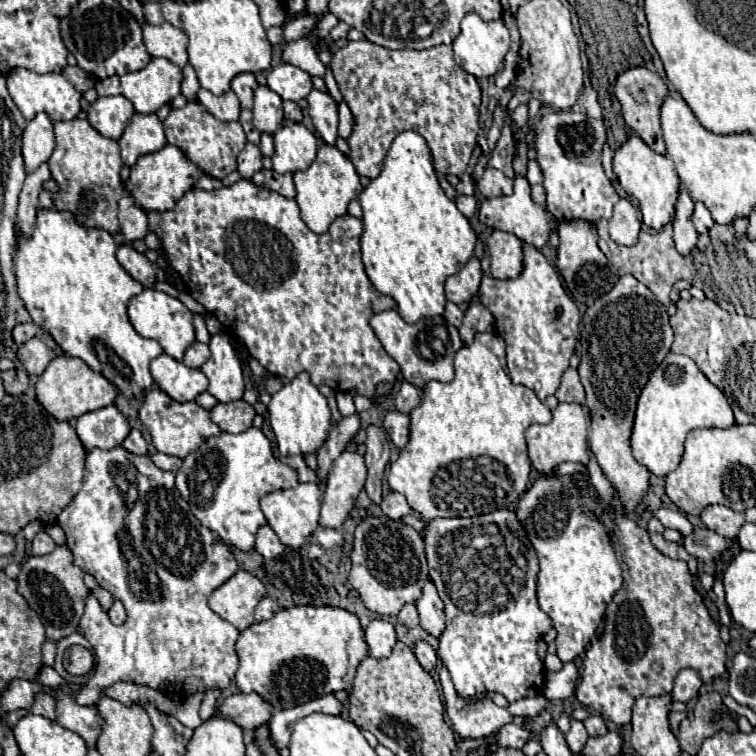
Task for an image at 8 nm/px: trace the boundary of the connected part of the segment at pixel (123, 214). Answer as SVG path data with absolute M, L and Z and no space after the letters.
M128 190L122 192L122 198L118 202L118 222L120 230L126 238L126 244L138 240L138 232L148 232L148 218L142 208L134 204L134 198Z

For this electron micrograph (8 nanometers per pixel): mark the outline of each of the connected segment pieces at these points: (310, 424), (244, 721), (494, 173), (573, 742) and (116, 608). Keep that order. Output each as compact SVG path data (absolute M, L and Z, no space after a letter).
M300 372L296 378L284 384L276 394L272 394L272 400L268 404L268 416L282 456L300 456L300 454L306 456L310 452L316 452L326 442L334 426L326 398L310 382L308 372Z
M256 692L232 694L218 708L220 708L220 714L226 714L226 718L234 718L234 722L238 722L238 726L246 730L254 730L258 726L268 724L274 710Z
M488 166L488 168L484 170L484 176L478 180L478 190L480 190L486 198L510 196L510 194L512 194L512 180L510 180L502 170L496 170L496 168Z
M570 718L570 734L566 734L566 742L568 742L570 750L572 752L582 750L582 746L586 744L586 740L588 740L588 732L586 732L584 724L580 720Z
M114 602L114 606L108 610L108 616L110 616L110 620L112 620L112 624L124 624L124 620L126 620L126 610L124 610L124 606L122 606L122 602Z

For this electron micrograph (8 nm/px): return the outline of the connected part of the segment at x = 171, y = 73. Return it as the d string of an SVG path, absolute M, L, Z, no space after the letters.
M152 58L152 62L138 72L128 72L122 76L112 76L112 78L100 80L96 84L96 92L98 92L98 96L122 94L134 104L136 112L152 114L152 112L158 112L164 104L172 102L180 94L180 82L182 82L182 70L176 64L172 64L168 58Z

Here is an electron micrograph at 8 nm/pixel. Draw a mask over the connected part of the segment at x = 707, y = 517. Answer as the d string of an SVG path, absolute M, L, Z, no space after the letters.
M718 504L704 508L700 512L700 520L708 530L714 530L716 534L726 538L736 538L742 524L746 522L742 512L734 512L728 506L718 506Z

